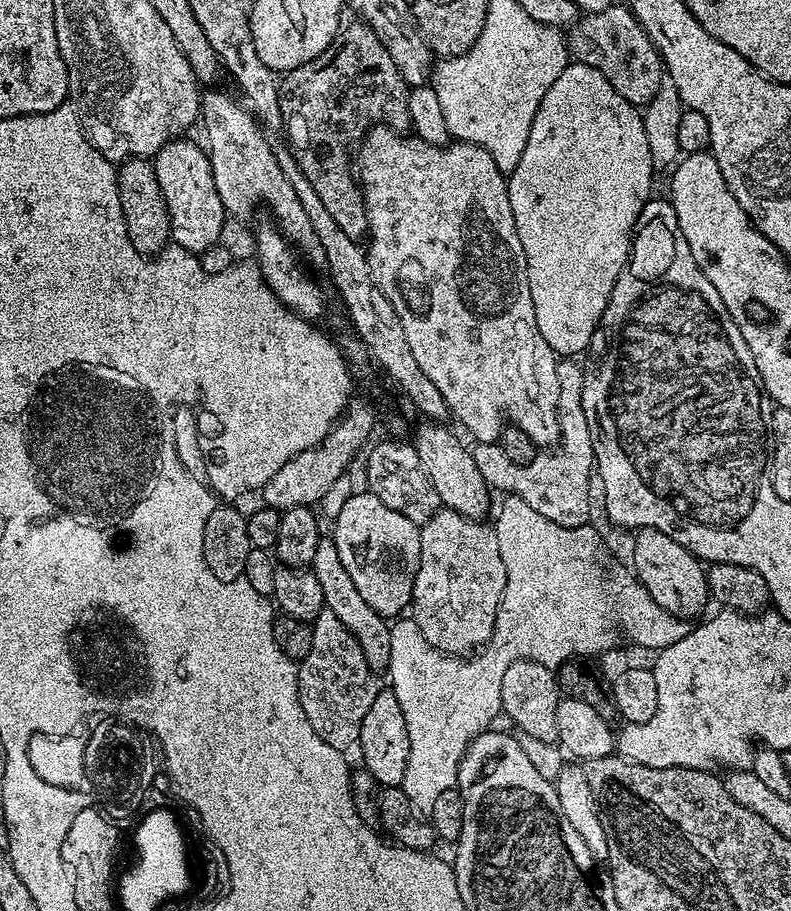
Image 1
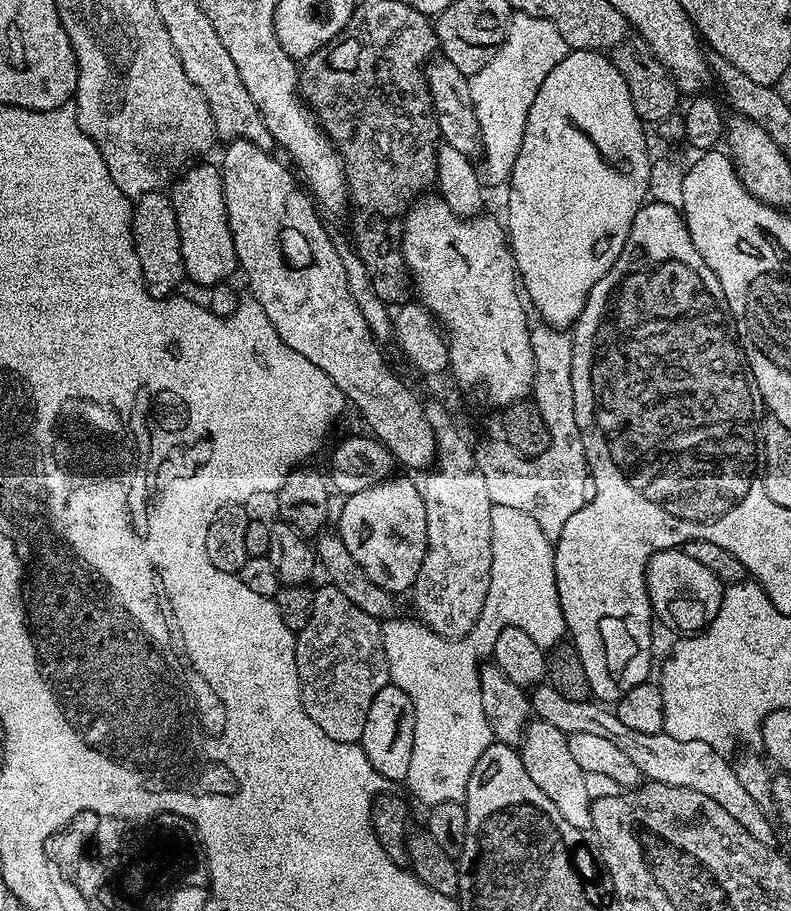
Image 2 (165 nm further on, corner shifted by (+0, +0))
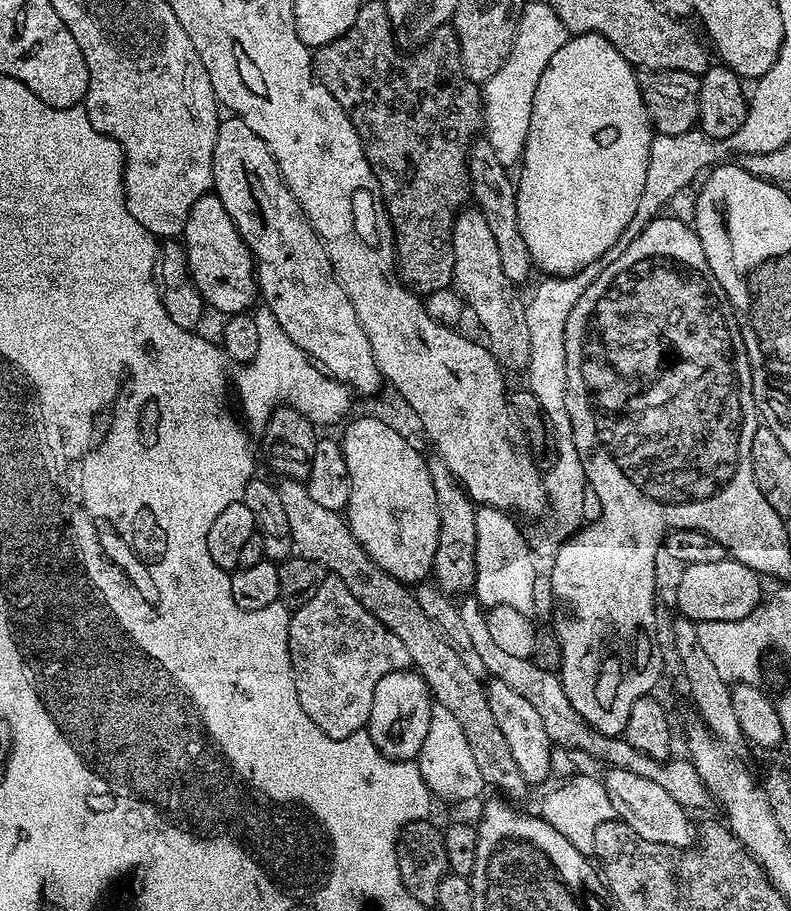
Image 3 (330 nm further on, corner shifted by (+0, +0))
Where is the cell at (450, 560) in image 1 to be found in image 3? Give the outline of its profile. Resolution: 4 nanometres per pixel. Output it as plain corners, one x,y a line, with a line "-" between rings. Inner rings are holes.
438,458
429,459
428,469
430,470
430,478
434,482
434,494
438,502
438,522
440,523
440,529
438,530
438,550
434,554
431,575
434,577
435,583
441,591
447,594
455,594
454,592
468,594
476,586
476,531
474,530
474,518
476,517
477,505
473,504
472,499
464,492
460,483
454,479
450,474
450,470
441,460

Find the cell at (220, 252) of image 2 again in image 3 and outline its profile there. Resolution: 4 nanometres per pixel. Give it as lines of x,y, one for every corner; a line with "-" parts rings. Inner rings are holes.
215,194
198,198
198,202
190,206
182,243
194,286
198,286
200,296
209,309
217,308
223,314
233,314
247,313
253,307
252,299
257,299
258,289
252,252

